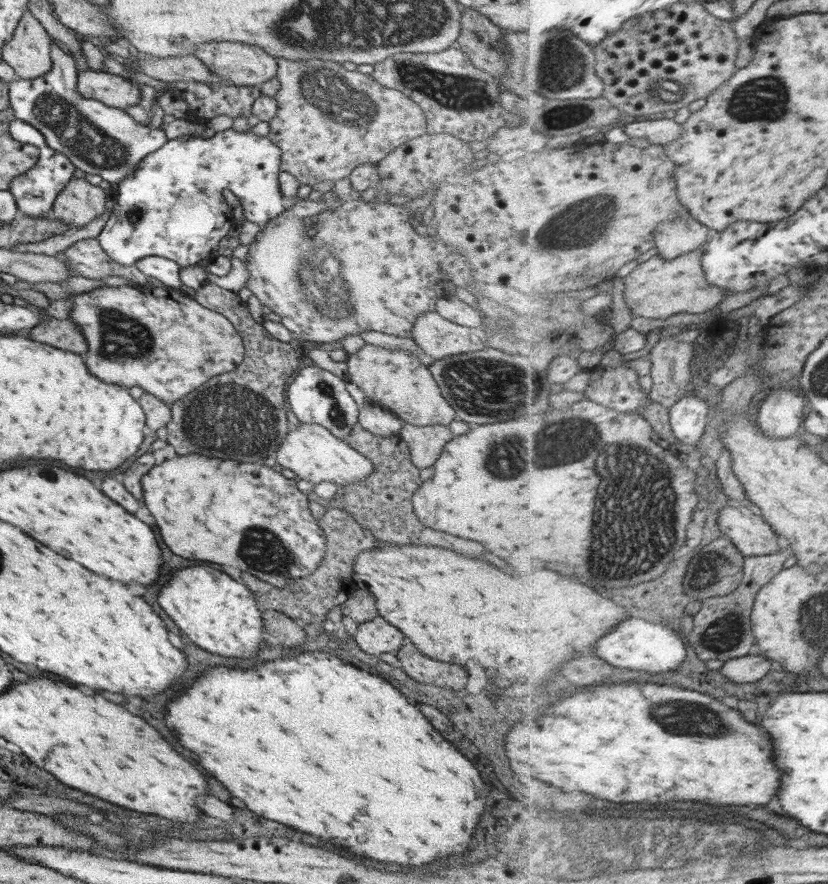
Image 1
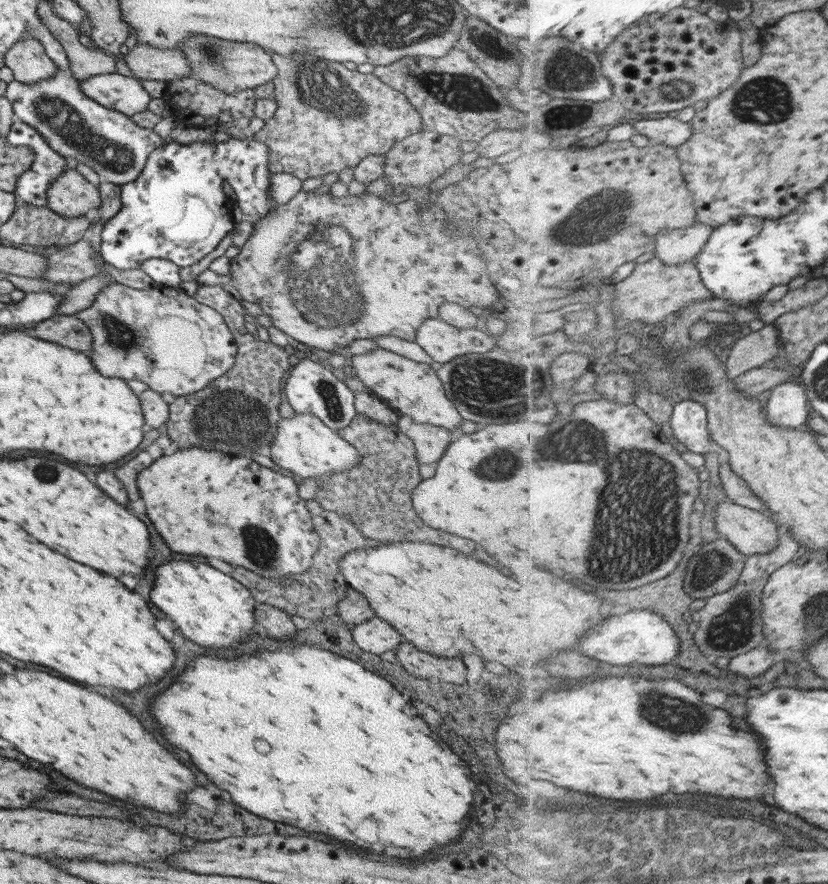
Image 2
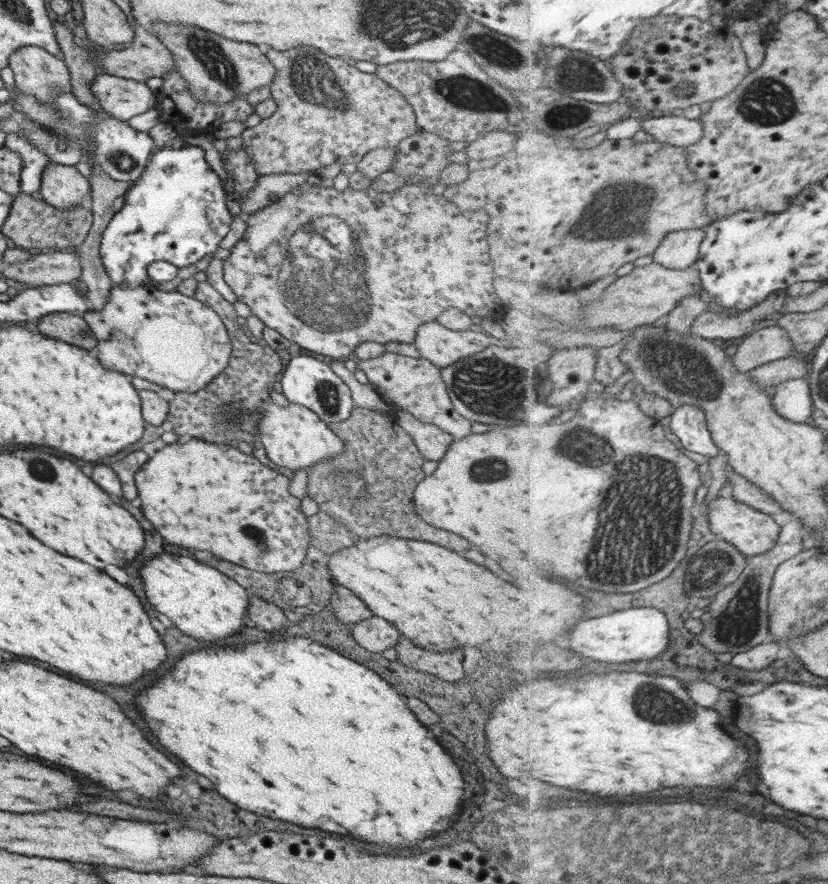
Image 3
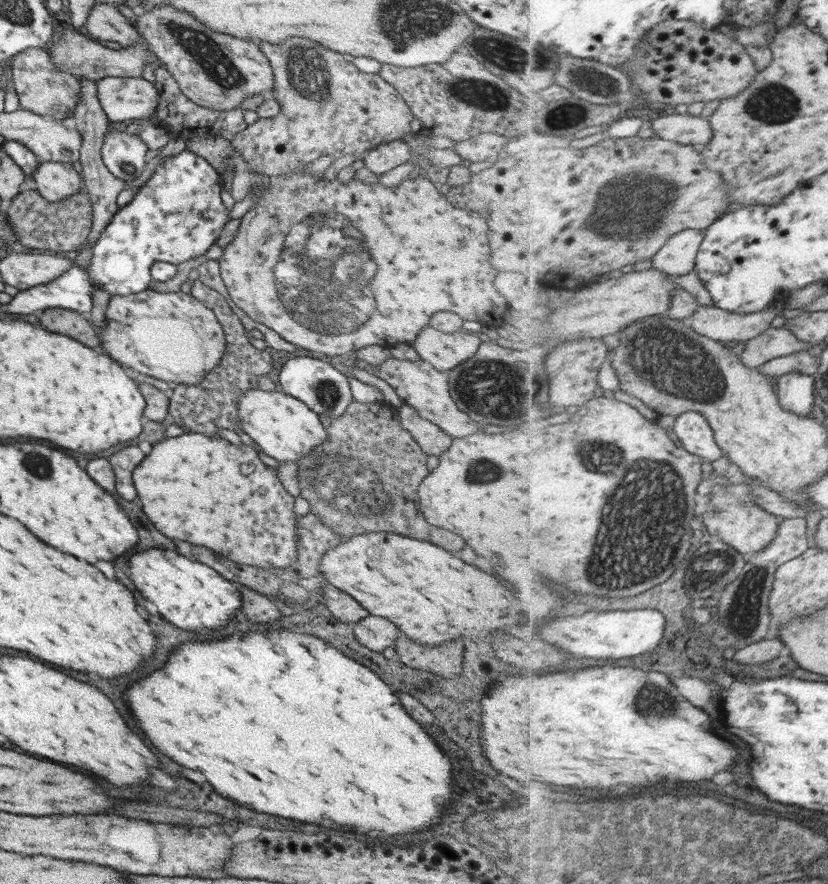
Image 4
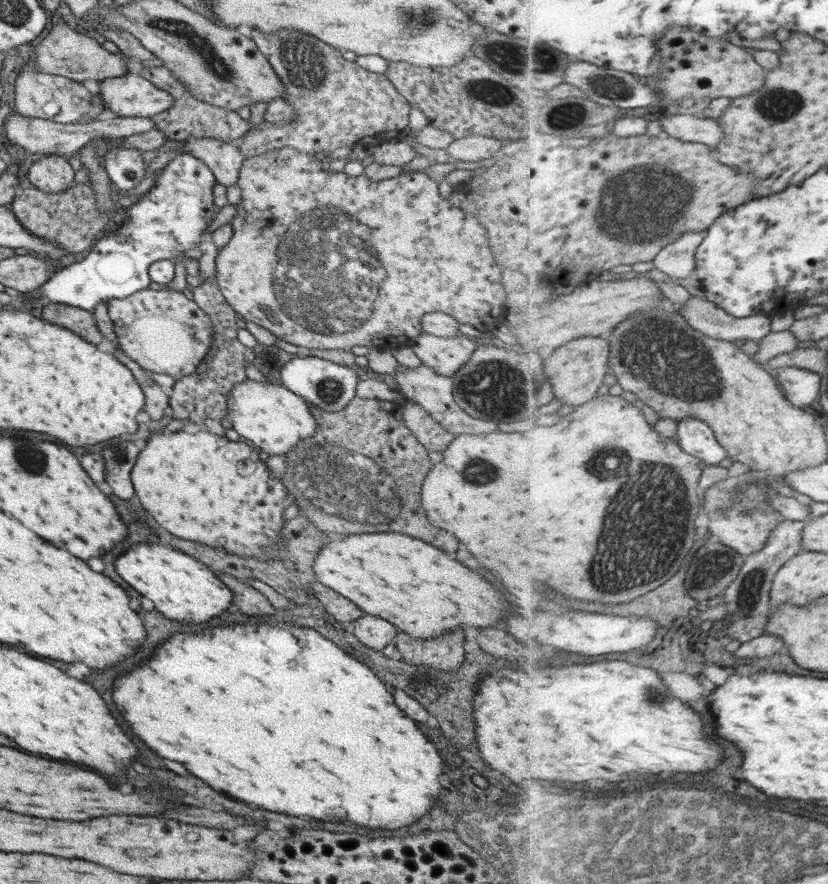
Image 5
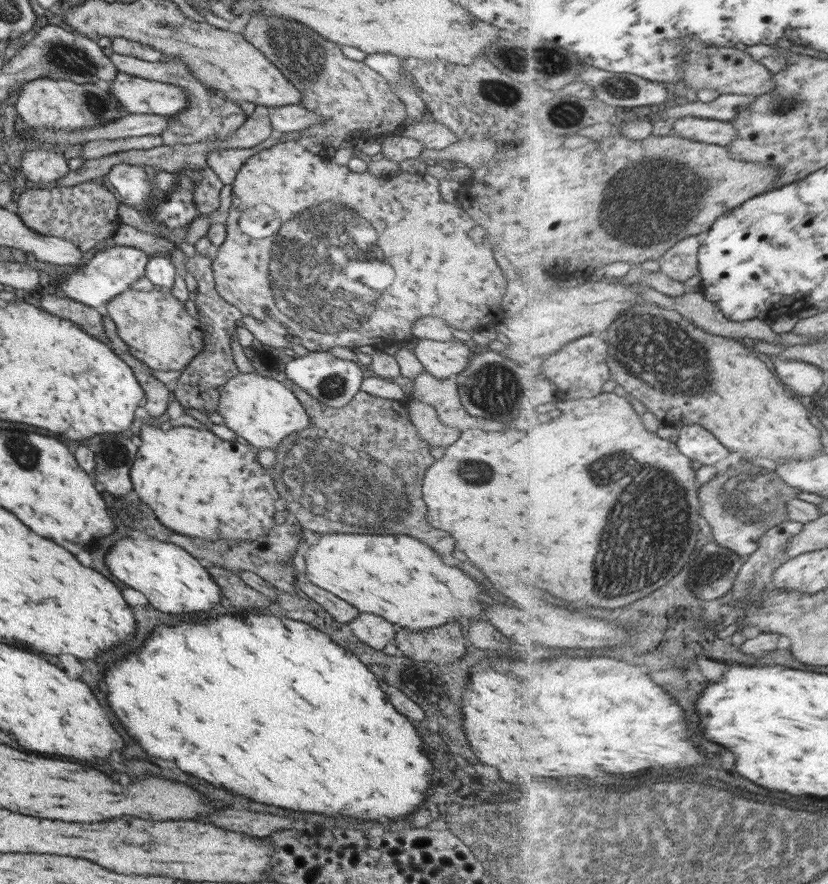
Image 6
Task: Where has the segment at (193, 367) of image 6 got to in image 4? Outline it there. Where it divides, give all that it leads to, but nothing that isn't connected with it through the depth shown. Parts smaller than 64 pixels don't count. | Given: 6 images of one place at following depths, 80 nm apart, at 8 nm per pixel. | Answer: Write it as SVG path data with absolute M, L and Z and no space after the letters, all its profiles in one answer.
M197 279L192 283L190 295L214 312L225 335L225 352L220 362L204 376L202 382L195 386L177 384L172 386L173 393L168 399L168 413L177 426L186 426L193 433L204 433L205 436L217 437L217 432L237 432L238 423L236 406L240 396L250 388L257 387L257 377L267 375L271 370L271 358L267 351L257 352L248 340L248 333L242 327L233 310L225 303L224 298L216 291Z

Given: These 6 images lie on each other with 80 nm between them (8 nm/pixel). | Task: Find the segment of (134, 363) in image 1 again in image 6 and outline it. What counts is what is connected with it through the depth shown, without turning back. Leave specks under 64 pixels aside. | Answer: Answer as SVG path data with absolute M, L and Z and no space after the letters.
M128 289L109 299L107 316L114 322L117 337L129 352L154 370L182 370L202 350L201 320L192 318L169 290L136 291Z

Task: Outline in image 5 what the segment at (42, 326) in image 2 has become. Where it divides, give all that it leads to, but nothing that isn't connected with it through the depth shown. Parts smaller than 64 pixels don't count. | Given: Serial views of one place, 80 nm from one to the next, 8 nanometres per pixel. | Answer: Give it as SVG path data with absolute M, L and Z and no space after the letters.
M50 302L43 306L39 314L40 318L47 320L49 324L62 326L93 345L101 342L103 336L97 330L92 311Z

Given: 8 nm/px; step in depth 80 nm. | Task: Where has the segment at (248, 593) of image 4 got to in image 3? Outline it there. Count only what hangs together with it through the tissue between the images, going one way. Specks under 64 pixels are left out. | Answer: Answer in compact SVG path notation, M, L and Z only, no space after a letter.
M249 594L246 616L252 620L256 626L272 634L284 633L288 626L286 611L277 605L267 602L257 596Z

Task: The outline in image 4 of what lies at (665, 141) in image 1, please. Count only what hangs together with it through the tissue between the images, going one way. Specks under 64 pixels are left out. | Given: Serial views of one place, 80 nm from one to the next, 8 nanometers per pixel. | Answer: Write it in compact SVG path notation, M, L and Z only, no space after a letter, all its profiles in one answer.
M672 113L651 123L659 136L675 143L702 146L712 139L710 119L700 115Z

